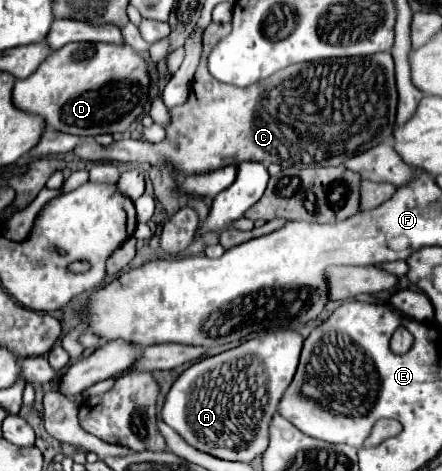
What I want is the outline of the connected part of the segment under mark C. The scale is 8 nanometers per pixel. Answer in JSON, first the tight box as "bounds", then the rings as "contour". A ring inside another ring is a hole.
{"bounds":[73,23,397,175],"contour":[[[211,23],[205,29],[203,53],[189,99],[185,105],[169,111],[169,137],[163,145],[121,139],[103,147],[87,137],[73,153],[85,161],[151,165],[163,157],[179,175],[191,175],[225,165],[239,165],[243,161],[277,163],[281,167],[335,167],[391,139],[395,129],[397,89],[389,53],[297,63],[267,81],[241,89],[213,79],[207,71],[207,57],[213,45],[225,37],[229,29],[231,23]],[[321,81],[329,81],[329,91],[321,91]]]}

